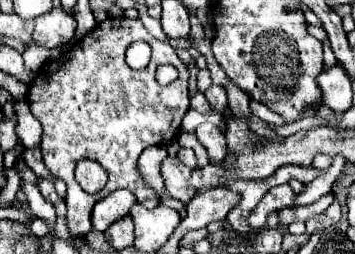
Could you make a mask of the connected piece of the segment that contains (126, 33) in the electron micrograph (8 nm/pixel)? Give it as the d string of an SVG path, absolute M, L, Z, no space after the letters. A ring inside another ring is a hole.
M127 16L107 18L107 22L97 24L69 52L61 54L57 60L49 60L41 66L41 70L37 72L35 80L29 86L27 104L31 108L31 114L43 126L43 138L41 138L43 162L55 178L59 178L67 184L67 228L73 238L83 238L91 230L91 212L93 212L95 202L105 198L107 194L111 194L117 188L125 188L125 190L133 192L137 202L147 208L159 206L159 194L149 184L145 184L143 176L137 170L137 160L145 148L169 144L169 142L173 142L173 138L177 138L177 132L181 132L181 120L183 120L185 112L189 110L187 80L189 80L189 70L177 56L177 50L171 44L153 38L145 30L145 26L141 24L139 18L127 18ZM135 40L145 40L153 50L151 62L145 70L131 70L125 64L125 50ZM161 64L173 64L179 70L179 78L167 86L159 86L159 82L155 80L155 70ZM81 158L93 158L107 170L109 180L101 192L87 194L87 192L81 192L79 186L73 186L73 170L75 170L77 160L81 160Z

